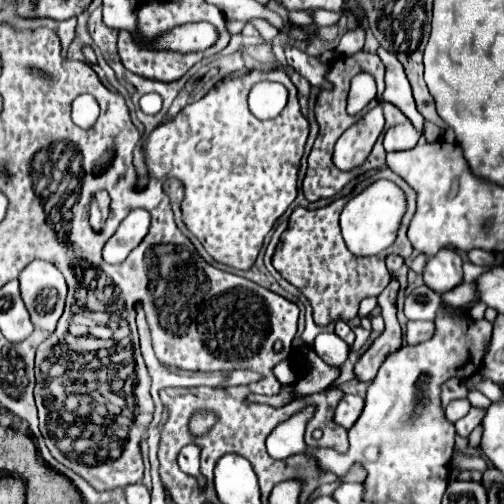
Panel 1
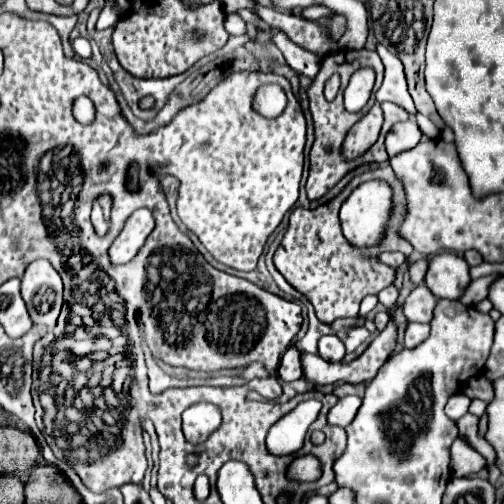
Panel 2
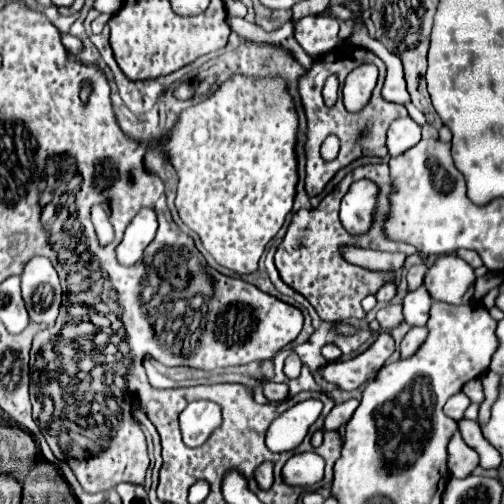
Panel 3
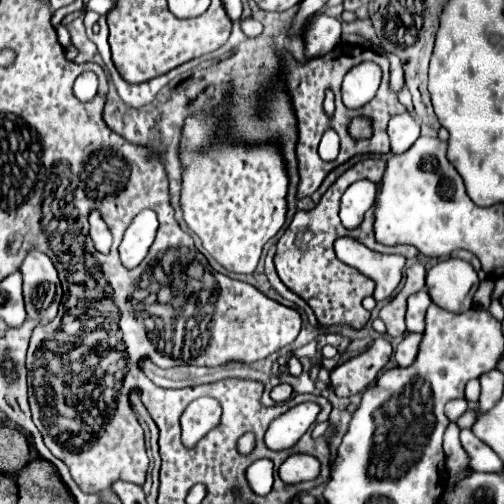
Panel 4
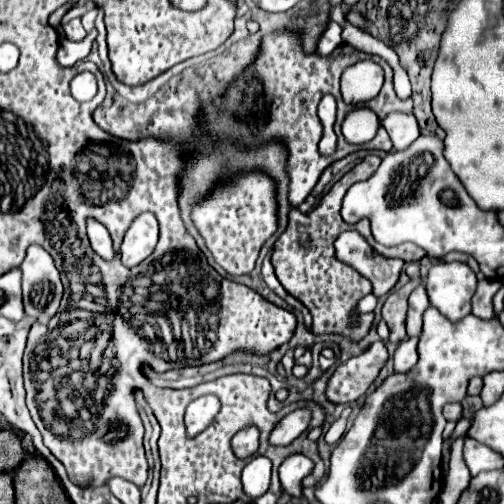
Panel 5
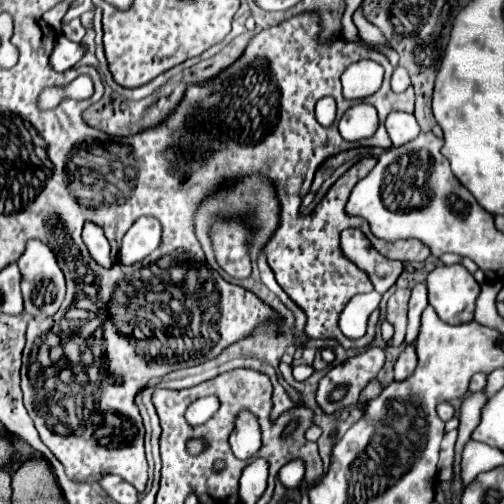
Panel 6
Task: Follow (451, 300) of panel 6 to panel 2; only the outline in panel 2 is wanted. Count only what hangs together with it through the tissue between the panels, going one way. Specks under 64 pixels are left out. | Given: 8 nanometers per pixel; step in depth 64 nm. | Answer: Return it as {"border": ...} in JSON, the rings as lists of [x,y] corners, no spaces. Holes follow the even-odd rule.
{"border":[[[440,252],[430,260],[426,272],[426,286],[436,298],[460,300],[470,284],[470,266],[454,252]]]}

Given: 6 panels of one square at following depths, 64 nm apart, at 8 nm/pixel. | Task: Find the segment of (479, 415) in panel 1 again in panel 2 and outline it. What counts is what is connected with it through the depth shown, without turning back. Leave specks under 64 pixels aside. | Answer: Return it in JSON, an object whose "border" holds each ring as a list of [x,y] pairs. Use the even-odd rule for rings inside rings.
{"border":[[[466,414],[462,416],[458,422],[458,430],[460,430],[460,436],[474,448],[478,450],[484,458],[486,458],[486,464],[492,466],[496,462],[496,452],[494,448],[478,434],[478,416],[472,416],[472,414]]]}

